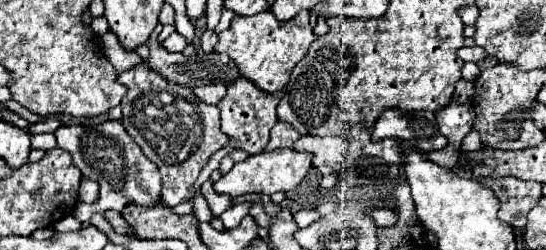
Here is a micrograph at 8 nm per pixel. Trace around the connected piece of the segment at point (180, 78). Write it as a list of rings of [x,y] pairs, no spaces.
[[[161,24],[155,28],[155,32],[151,34],[147,46],[151,50],[151,56],[149,56],[149,68],[153,68],[155,72],[159,72],[165,80],[169,82],[175,82],[175,84],[181,84],[181,86],[205,86],[205,84],[229,84],[231,80],[239,78],[239,70],[235,68],[235,62],[227,56],[227,54],[217,54],[217,52],[211,52],[211,54],[193,54],[191,58],[183,56],[183,54],[169,54],[159,42],[157,42],[157,32],[161,30]]]

